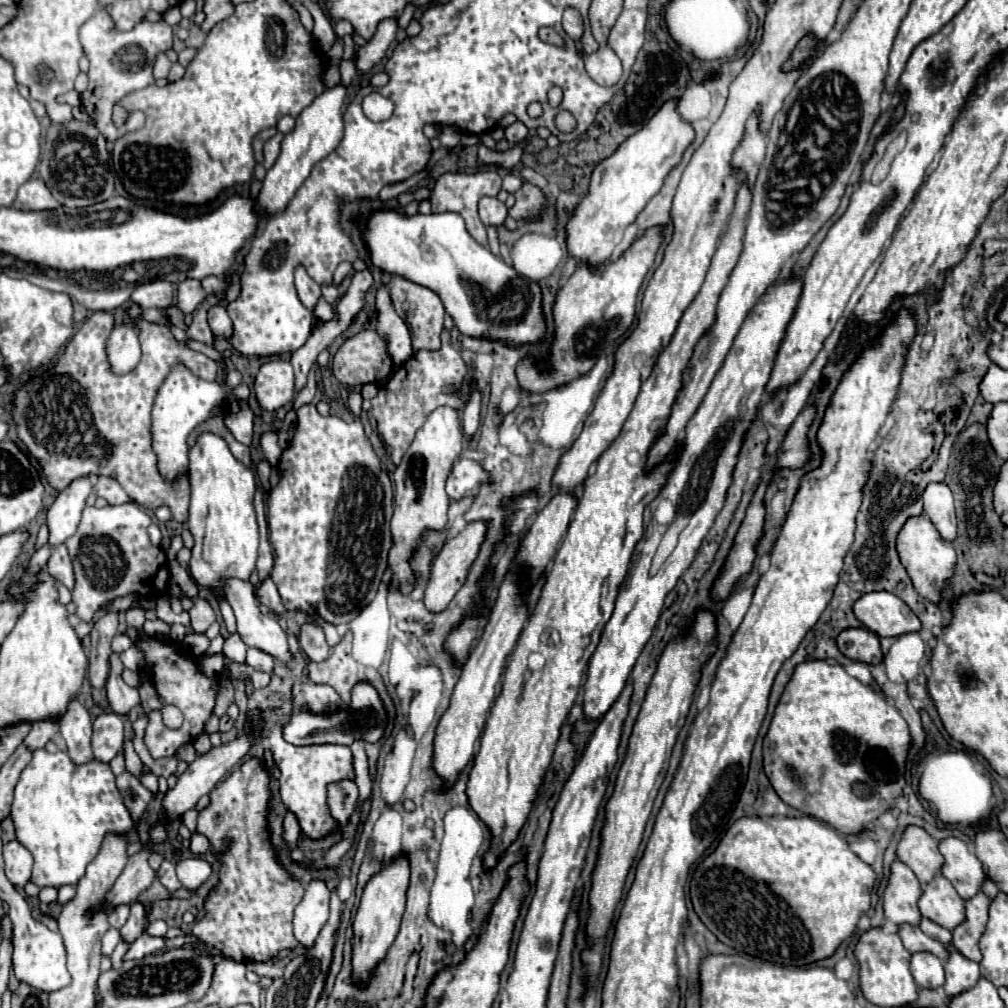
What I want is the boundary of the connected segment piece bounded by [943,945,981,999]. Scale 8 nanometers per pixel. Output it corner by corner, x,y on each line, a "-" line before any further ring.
949,945
949,959
945,963
945,993
947,993
947,999
953,999
957,997
959,993
971,989
979,979
981,979
981,973
979,973
979,963
975,961
969,961
965,959
959,951
955,951
953,945

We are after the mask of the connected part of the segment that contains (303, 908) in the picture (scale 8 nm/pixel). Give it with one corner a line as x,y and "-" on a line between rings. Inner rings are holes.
311,881
305,889
303,901
295,909
295,939
311,949
315,939
319,937
323,925
329,919
329,889
323,881

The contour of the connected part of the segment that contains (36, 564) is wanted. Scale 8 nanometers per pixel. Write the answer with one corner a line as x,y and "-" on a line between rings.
49,545
41,547
39,551
35,551
33,557
31,557
31,561
29,561
29,565
27,565
27,573
39,573
39,571
43,571
45,565
47,565
49,555
51,555
51,547

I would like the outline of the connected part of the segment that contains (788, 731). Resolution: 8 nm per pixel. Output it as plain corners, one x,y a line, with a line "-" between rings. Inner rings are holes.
803,661
801,665
797,665
791,681
787,683
779,703
777,703
777,709
775,709
775,715
773,715
773,721
771,721
771,727
765,735
765,741
763,741
763,765
765,765
765,773
773,785
773,789
777,791
777,795
791,807
815,817
817,821
823,821
831,827
835,827
837,831
845,833
845,835
859,835
867,829
869,823
877,821
879,815
883,815
885,811
893,809
893,803
895,799
903,793
903,787
905,787
905,763
907,763
907,751
911,747
913,739
911,739
911,733
909,733
909,727
905,723
905,719
901,717
901,713
885,699
881,697
879,693
875,693
875,689
871,689
869,685
863,685
861,681
857,681
855,677
847,675
847,671
833,663
833,661

